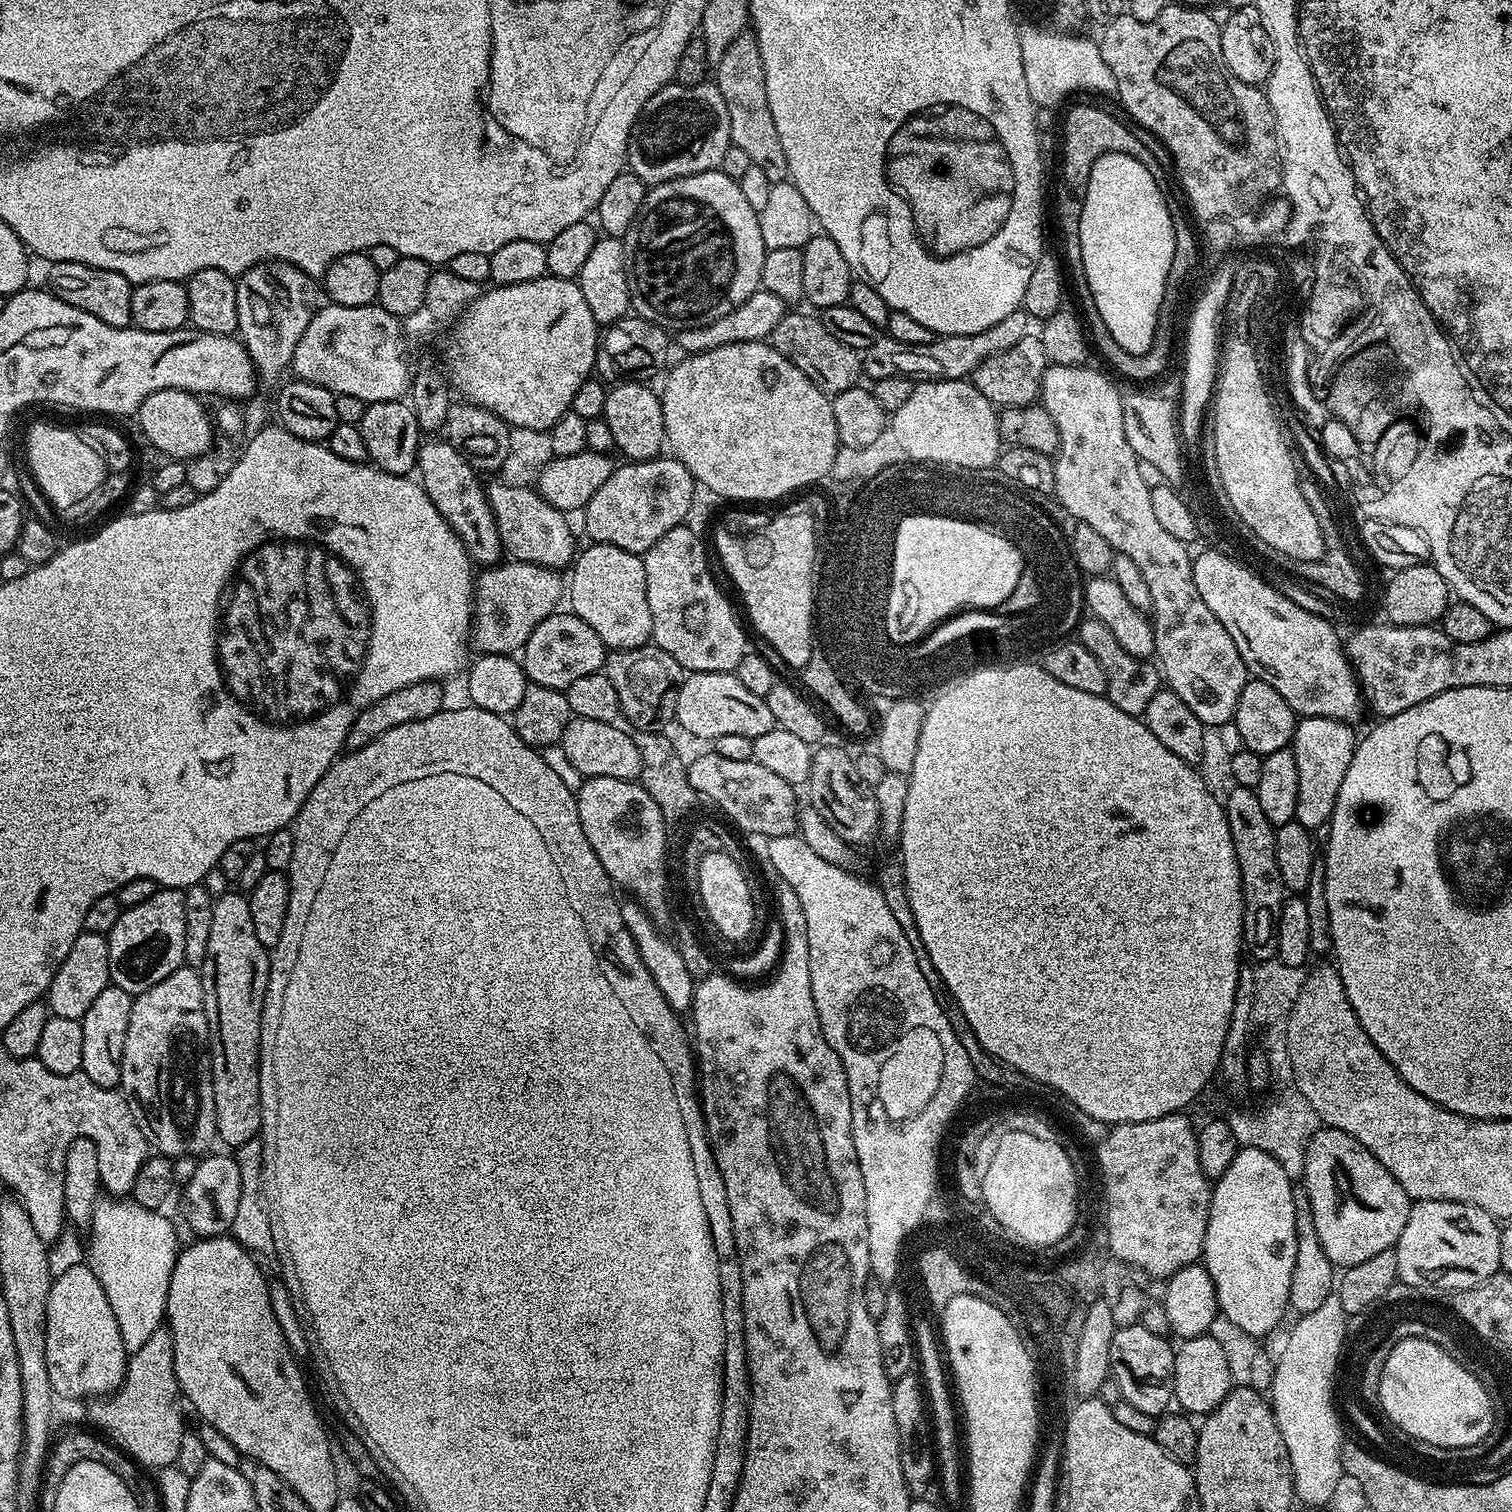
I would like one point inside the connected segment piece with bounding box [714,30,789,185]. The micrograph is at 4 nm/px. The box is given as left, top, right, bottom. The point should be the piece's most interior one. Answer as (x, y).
(740, 77)

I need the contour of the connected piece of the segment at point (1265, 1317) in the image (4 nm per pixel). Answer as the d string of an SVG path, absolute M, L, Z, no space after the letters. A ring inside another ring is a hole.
M1241 1147L1240 1153L1230 1162L1226 1174L1215 1181L1212 1190L1210 1218L1206 1226L1206 1238L1202 1263L1208 1269L1216 1287L1216 1303L1219 1311L1239 1330L1251 1338L1264 1336L1280 1324L1284 1312L1289 1311L1290 1277L1294 1274L1294 1250L1296 1227L1294 1226L1294 1180L1264 1147Z

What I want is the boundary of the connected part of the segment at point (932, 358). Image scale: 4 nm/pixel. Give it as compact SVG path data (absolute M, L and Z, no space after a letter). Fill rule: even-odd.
M1018 310L1014 314L1006 314L1006 318L1002 318L1002 322L994 322L994 326L990 326L990 330L982 330L978 334L945 336L937 338L934 342L930 342L926 346L906 346L906 342L894 342L894 338L890 338L887 334L880 334L877 335L875 342L869 348L863 349L862 372L865 377L869 376L869 381L872 382L881 380L882 378L890 378L891 376L931 378L933 380L962 380L971 377L976 367L982 362L986 362L986 358L990 358L1002 350L1010 350L1010 346L1022 342L1022 338L1029 335L1030 332L1028 323L1030 323L1028 313Z

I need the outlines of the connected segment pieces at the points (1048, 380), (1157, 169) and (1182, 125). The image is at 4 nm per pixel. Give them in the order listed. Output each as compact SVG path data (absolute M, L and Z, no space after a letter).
M1049 363L1047 370L1044 371L1044 381L1040 387L1039 399L1042 401L1044 409L1050 414L1050 418L1054 418L1054 426L1058 426L1058 438L1060 439L1060 449L1056 451L1054 457L1056 462L1055 499L1060 499L1061 506L1069 512L1065 513L1073 521L1090 526L1093 530L1098 530L1098 534L1102 534L1102 538L1106 538L1106 542L1110 542L1113 553L1131 558L1138 565L1138 571L1142 573L1144 580L1150 585L1150 598L1152 599L1150 619L1154 630L1154 642L1156 643L1155 659L1158 661L1158 667L1163 679L1166 681L1167 687L1174 694L1178 694L1178 698L1182 698L1182 702L1186 702L1186 706L1190 706L1190 710L1194 710L1194 714L1198 714L1198 718L1205 726L1227 724L1236 715L1238 698L1242 694L1245 684L1250 679L1250 673L1247 666L1242 662L1242 654L1238 654L1238 646L1234 646L1234 638L1230 638L1230 634L1226 634L1226 626L1222 626L1222 622L1218 622L1218 618L1214 618L1214 610L1210 610L1210 606L1206 606L1206 602L1202 602L1202 594L1198 594L1198 586L1194 586L1194 574L1192 573L1193 557L1191 555L1188 556L1188 552L1190 552L1189 545L1178 542L1178 538L1173 538L1161 526L1154 515L1154 509L1150 503L1152 490L1149 481L1144 481L1143 470L1145 471L1145 469L1142 467L1140 457L1134 454L1134 450L1126 438L1122 392L1119 392L1102 373L1095 372L1094 369L1088 367L1084 364L1056 365Z
M1093 107L1071 109L1068 116L1062 120L1062 126L1064 126L1064 165L1062 165L1062 172L1068 175L1068 181L1071 181L1073 185L1086 186L1094 162L1107 152L1121 152L1122 154L1137 156L1139 160L1144 162L1146 170L1150 170L1150 174L1154 174L1154 178L1161 176L1166 171L1165 165L1159 164L1152 157L1151 150L1111 111L1107 113L1096 112L1093 111Z
M1170 2L1154 18L1154 22L1138 22L1138 18L1121 14L1118 18L1107 21L1103 25L1104 33L1098 36L1100 53L1106 61L1106 66L1110 66L1110 74L1114 74L1116 83L1115 95L1120 96L1120 104L1145 128L1148 132L1153 132L1162 143L1168 147L1168 152L1172 155L1174 170L1184 175L1185 187L1183 193L1186 197L1187 207L1193 217L1201 216L1201 221L1222 220L1225 218L1243 218L1255 213L1269 198L1275 197L1282 188L1282 149L1280 138L1276 134L1276 119L1272 116L1272 107L1268 101L1263 87L1247 84L1234 74L1230 74L1230 66L1222 58L1222 46L1220 45L1220 24L1212 16L1207 16L1204 12L1199 12L1196 8L1183 8L1176 2Z

